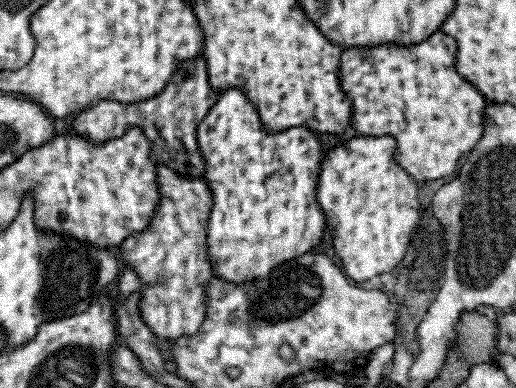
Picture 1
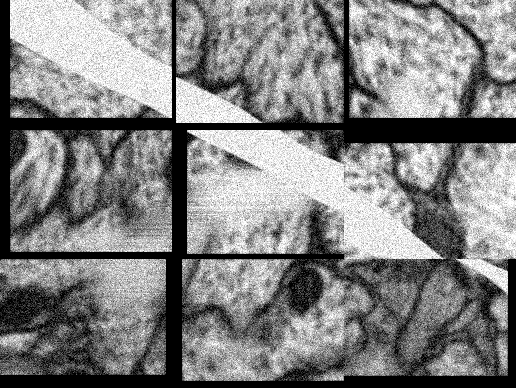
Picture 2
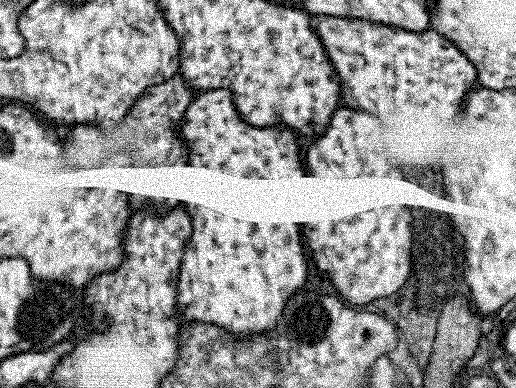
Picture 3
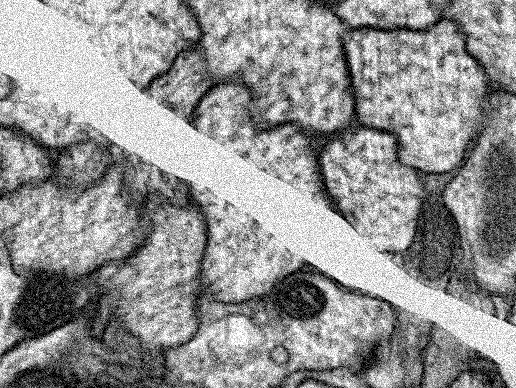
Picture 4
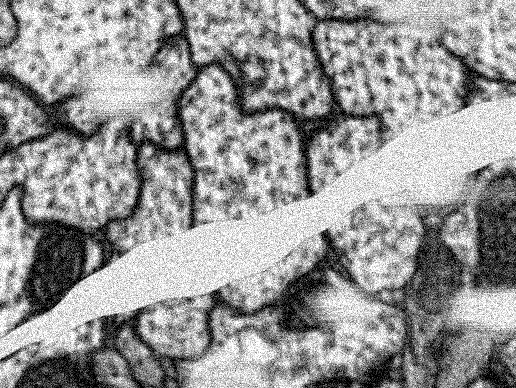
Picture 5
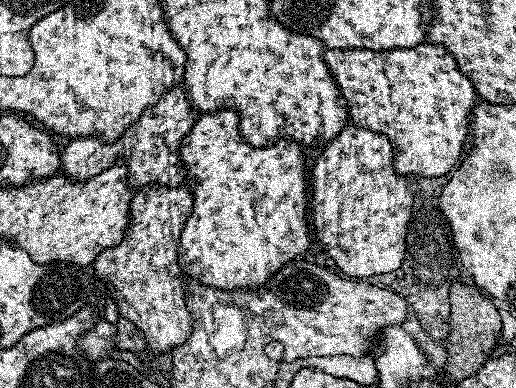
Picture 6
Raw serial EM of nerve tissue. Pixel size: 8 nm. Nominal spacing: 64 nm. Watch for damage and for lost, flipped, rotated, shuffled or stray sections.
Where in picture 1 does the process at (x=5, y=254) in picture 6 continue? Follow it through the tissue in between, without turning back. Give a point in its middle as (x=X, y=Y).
(x=25, y=280)

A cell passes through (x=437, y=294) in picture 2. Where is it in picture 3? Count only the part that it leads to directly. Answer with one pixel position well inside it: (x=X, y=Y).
(x=457, y=337)

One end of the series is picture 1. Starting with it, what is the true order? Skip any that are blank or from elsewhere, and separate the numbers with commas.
1, 5, 4, 6, 3, 2

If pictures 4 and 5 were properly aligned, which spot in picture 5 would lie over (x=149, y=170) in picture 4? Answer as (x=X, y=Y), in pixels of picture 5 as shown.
(x=147, y=120)

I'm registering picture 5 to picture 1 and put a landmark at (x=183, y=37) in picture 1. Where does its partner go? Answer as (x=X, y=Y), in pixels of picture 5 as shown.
(x=167, y=14)

